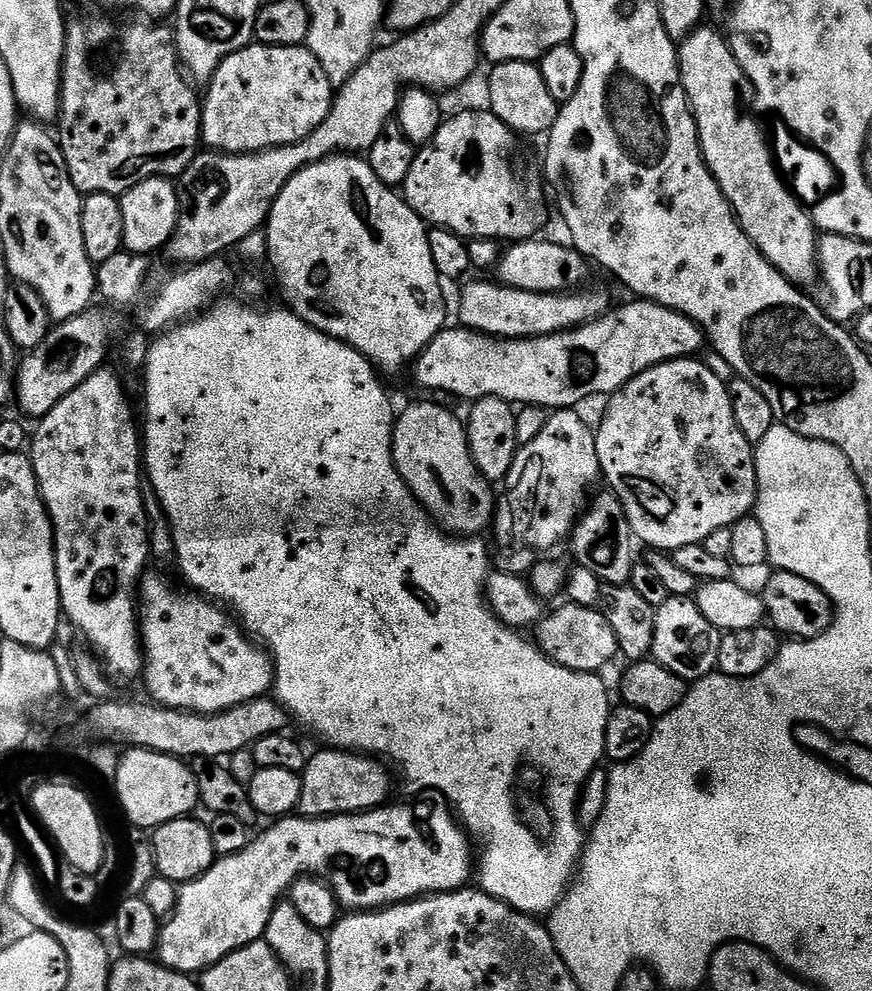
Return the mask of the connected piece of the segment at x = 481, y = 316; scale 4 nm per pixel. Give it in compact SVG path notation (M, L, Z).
M469 279L460 292L460 320L463 327L502 340L528 340L531 336L558 334L597 320L613 307L612 296L604 288L571 292L531 292L507 288L492 280Z

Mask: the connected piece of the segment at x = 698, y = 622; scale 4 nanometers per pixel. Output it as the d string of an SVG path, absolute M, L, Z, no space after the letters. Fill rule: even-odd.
M672 596L656 610L651 659L666 670L678 674L678 678L686 682L698 681L703 676L713 675L717 671L721 635L717 628L706 622L706 614L698 610L695 599Z

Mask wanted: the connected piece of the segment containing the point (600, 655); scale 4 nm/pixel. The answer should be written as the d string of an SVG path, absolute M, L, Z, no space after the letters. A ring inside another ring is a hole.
M564 602L561 608L556 608L553 612L551 609L551 611L535 624L534 633L535 632L535 644L537 644L551 660L575 672L594 672L598 674L602 670L602 666L605 666L606 662L610 662L611 659L614 659L620 650L618 638L614 638L614 630L610 627L610 622L606 622L604 613L600 611L599 607L587 608L586 606L578 606L571 602Z

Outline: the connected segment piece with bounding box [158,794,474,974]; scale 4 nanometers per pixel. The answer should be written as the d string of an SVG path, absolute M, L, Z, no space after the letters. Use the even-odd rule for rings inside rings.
M428 794L424 800L424 804L416 804L411 808L408 804L392 804L373 808L371 812L351 812L345 816L322 816L319 818L309 818L299 814L289 815L287 818L277 819L264 833L257 835L246 846L246 850L242 850L233 856L221 856L215 864L210 866L210 870L206 870L206 874L202 874L198 878L194 878L188 884L179 885L176 894L176 908L172 915L163 921L160 938L158 941L158 960L165 968L173 968L176 972L185 974L199 974L205 972L210 966L214 966L222 958L226 958L234 950L244 948L248 944L261 939L266 930L266 926L270 922L270 914L274 910L276 904L281 903L280 896L289 891L293 882L301 878L315 878L324 881L331 888L332 893L336 896L336 903L344 910L375 910L377 908L387 908L389 904L402 904L417 898L431 896L438 892L455 892L463 889L468 879L474 876L474 847L473 841L467 832L458 823L457 817L454 815L447 798L439 794Z

